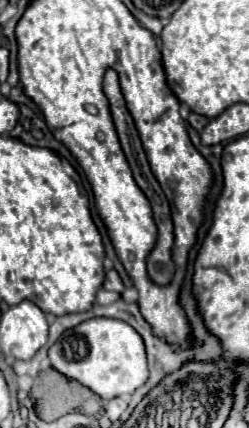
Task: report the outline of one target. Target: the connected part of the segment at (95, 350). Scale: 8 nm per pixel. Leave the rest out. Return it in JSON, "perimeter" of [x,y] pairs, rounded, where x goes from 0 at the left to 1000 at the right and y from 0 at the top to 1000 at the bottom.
{"perimeter":[[[373,741],[293,769],[269,769],[197,811],[197,839],[213,862],[357,904],[414,932],[446,932],[494,918],[526,923],[598,881],[566,783],[502,750],[438,741]]]}

